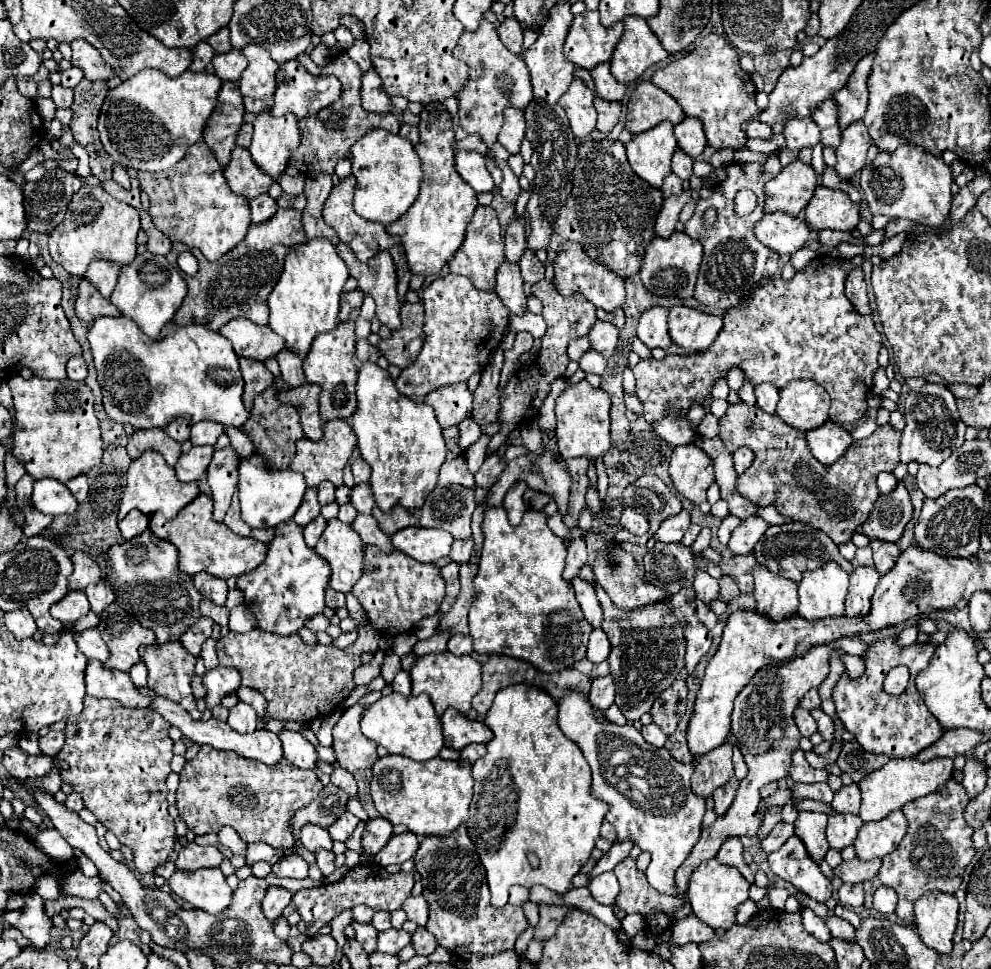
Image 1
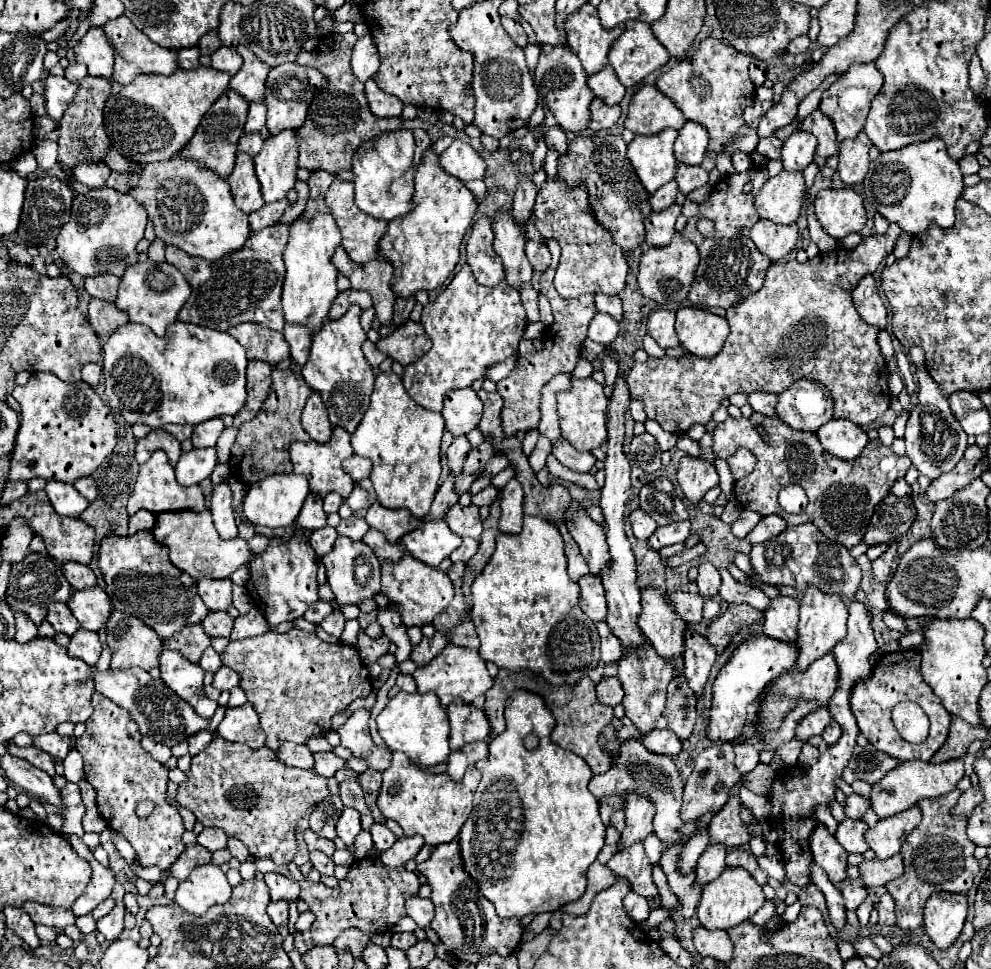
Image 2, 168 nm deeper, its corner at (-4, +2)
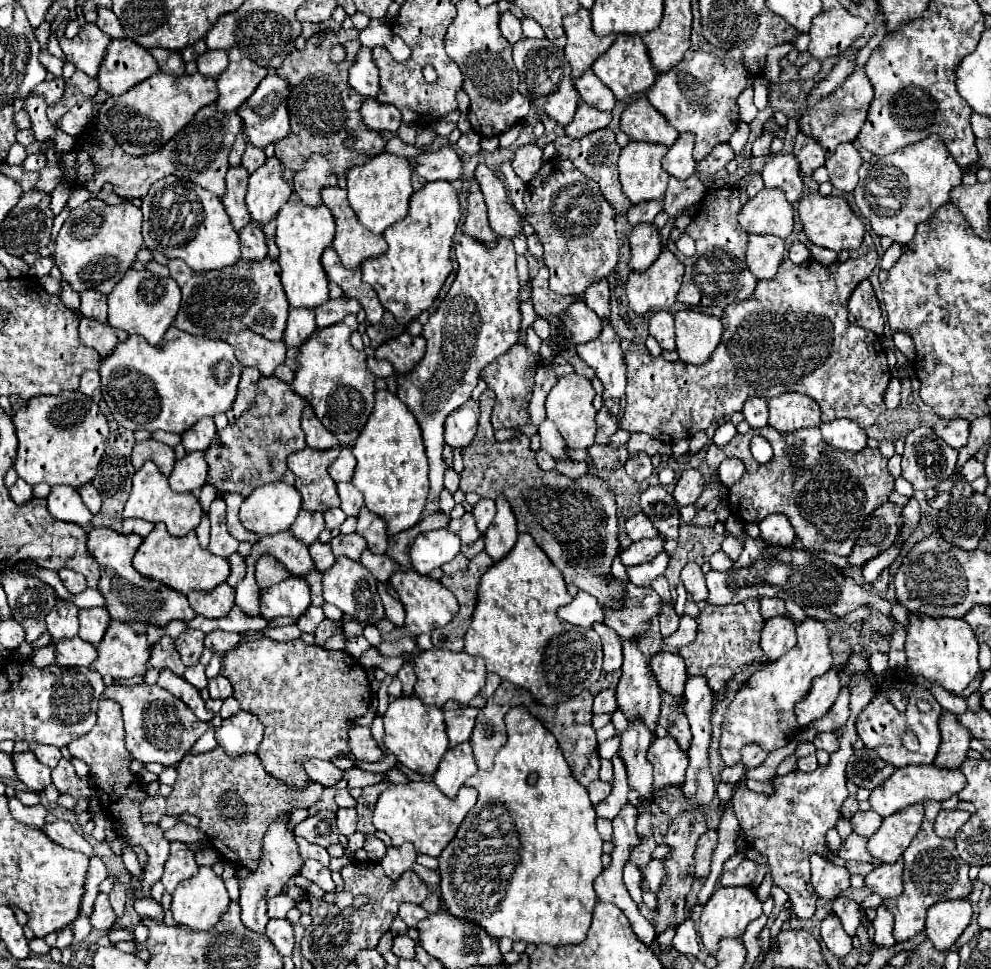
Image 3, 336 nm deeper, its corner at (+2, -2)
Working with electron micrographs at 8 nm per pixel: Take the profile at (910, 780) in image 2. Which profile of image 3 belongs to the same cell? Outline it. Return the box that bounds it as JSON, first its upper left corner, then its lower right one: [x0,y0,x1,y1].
[870,765,966,817]

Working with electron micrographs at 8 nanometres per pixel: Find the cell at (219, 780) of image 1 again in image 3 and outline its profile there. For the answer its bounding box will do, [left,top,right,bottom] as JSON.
[166,747,324,871]

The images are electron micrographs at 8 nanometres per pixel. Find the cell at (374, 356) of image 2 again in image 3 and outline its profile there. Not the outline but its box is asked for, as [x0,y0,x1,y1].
[368,359,394,379]

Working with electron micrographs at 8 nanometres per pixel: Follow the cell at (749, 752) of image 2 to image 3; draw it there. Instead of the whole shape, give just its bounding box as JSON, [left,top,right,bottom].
[722,763,744,783]

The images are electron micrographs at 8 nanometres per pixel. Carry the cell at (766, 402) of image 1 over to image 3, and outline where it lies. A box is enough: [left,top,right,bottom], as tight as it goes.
[744,397,768,429]

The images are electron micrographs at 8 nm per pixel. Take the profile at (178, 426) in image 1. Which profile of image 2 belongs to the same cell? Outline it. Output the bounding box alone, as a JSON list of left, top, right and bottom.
[164,425,194,441]

